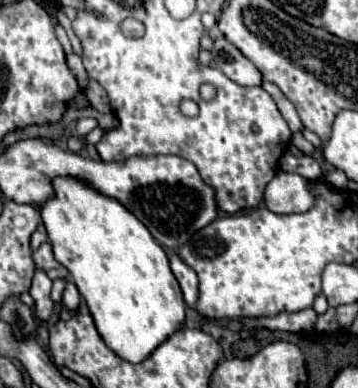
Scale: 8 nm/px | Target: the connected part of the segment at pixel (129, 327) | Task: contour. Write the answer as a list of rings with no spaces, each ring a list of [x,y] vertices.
[[[55,178],[53,188],[55,196],[43,204],[41,218],[55,258],[69,270],[69,276],[85,298],[105,344],[109,344],[109,348],[113,348],[113,352],[117,352],[125,362],[139,364],[141,360],[147,360],[173,332],[181,330],[185,322],[187,306],[179,282],[169,268],[165,250],[129,210],[125,210],[117,200],[95,192],[85,182],[75,178]]]

